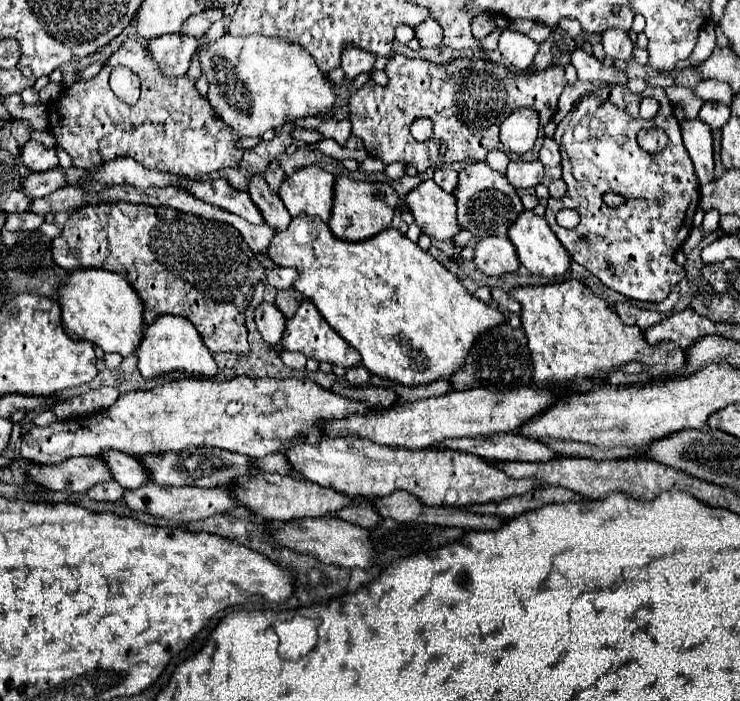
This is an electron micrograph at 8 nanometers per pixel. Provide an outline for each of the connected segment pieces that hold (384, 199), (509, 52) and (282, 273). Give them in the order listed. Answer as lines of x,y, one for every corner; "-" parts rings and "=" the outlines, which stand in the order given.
338,175
334,185
334,205
328,225
338,239
364,241
374,237
378,231
390,227
398,205
400,197
396,195
390,183
370,183
370,181
350,179
348,175
=
504,29
498,39
498,51
510,65
514,65
518,69
528,69
538,51
538,43
534,43
530,37
522,35
518,31
=
278,267
278,269
268,271
268,275
266,275
266,283
268,283
270,287
274,287
274,289
290,289
296,277
298,277
298,271

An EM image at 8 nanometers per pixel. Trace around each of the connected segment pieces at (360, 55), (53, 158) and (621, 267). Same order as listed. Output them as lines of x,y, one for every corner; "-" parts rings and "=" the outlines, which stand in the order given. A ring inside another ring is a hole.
348,47
342,55
342,69
346,73
346,79
354,79
360,73
370,73
374,69
376,55
358,47
=
28,141
20,147
20,157
30,171
50,171
58,167
58,155
54,147
44,147
38,141
=
622,87
598,89
598,91
594,91
594,93
578,99
578,101
574,103
572,111
558,123
554,141
560,145
560,153
562,153
562,179
564,179
564,183
566,183
568,189
566,189
566,195
564,195
564,197
560,197
560,199
550,199
550,201
548,201
548,207
546,207
546,215
544,215
544,217
546,217
548,225
550,225
550,229
554,231
554,235
556,235
556,237
560,239
560,243
564,245
564,249
572,255
570,259
574,259
576,263
584,265
584,267
586,267
590,273
594,273
606,287
610,287
612,291
618,291
618,293
622,293
622,295
626,295
626,297
630,297
630,299
636,299
636,301
662,301
662,299
666,299
666,295
672,291
672,287
678,285
678,283
684,279
684,275
686,275
684,267
674,261
674,253
684,245
686,237
688,237
690,231
692,231
692,217
694,217
694,211
696,211
698,199
700,199
700,183
698,183
698,179
696,179
696,175
694,175
694,165
690,163
690,157
686,155
686,147
684,147
682,135
680,135
680,123
678,123
678,119
674,117
672,105
670,105
670,101
668,101
668,97
666,97
666,91
664,91
662,87
646,87
642,93
632,95
628,89
622,89
-
644,97
654,97
654,99
660,101
660,113
658,113
654,119
650,119
650,121
646,121
646,119
642,119
642,117
638,115
638,107
640,107
640,101
642,101
-
644,127
660,127
660,129
664,129
664,131
668,133
668,137
670,137
668,147
666,147
664,151
660,151
660,153
646,153
644,149
640,149
640,145
638,145
638,141
636,141
636,135
638,135
638,131
644,129
-
608,191
612,191
612,193
616,193
616,195
622,195
626,201
624,201
622,205
618,205
616,209
608,207
608,205
604,203
604,199
602,199
604,193
608,193
-
560,209
574,209
574,211
580,213
580,223
578,223
572,231
562,229
562,227
556,223
556,213
558,213

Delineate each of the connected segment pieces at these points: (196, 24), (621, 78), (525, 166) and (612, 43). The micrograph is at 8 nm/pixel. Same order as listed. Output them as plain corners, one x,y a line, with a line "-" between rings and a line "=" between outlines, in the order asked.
210,9
210,11
202,11
198,15
192,15
190,19
186,19
186,23
182,25
182,31
180,33
186,33
186,35
192,35
192,37
202,37
206,33
206,29
218,21
222,17
222,11
220,9
=
576,49
572,55
572,65
578,71
578,79
582,81
608,81
608,83
618,83
624,85
628,77
614,67
608,67
606,63
598,61
594,55
588,55
582,49
=
510,161
506,169
506,179
516,189
528,189
542,183
544,177
544,165
540,161
=
606,29
602,33
602,45
604,45
604,53
610,59
630,59
634,45
628,37
628,33
624,29

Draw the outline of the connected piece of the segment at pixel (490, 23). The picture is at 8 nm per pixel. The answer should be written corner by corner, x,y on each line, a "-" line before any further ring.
480,13
474,21
472,21
472,33
476,39
484,39
486,35
490,35
496,29
494,17
490,13

